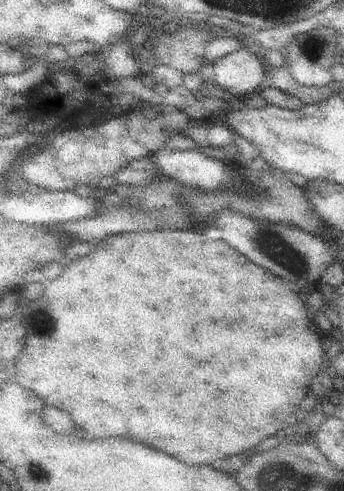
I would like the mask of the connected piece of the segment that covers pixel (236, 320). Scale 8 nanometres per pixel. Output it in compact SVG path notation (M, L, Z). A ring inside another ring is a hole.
M166 229L166 231L138 231L138 233L126 232L114 234L102 241L102 243L98 243L94 250L88 255L66 261L65 267L66 271L63 271L60 276L55 280L51 280L51 282L45 286L45 291L41 297L23 306L22 316L24 325L26 325L26 329L28 329L28 343L26 343L24 355L16 361L16 367L18 367L18 383L30 387L30 389L32 389L36 395L40 395L48 405L54 405L54 407L58 407L58 409L66 409L66 411L74 417L74 421L76 421L80 427L84 427L88 433L92 433L94 437L114 437L114 435L118 435L118 437L130 437L130 439L136 439L136 441L144 441L144 443L148 443L148 445L152 445L152 447L156 447L156 449L162 449L162 451L166 451L168 455L184 461L186 465L212 465L214 461L222 462L228 459L228 457L254 451L256 450L256 446L260 445L264 439L268 439L268 437L272 437L272 435L278 435L288 419L294 415L296 409L298 409L298 405L306 399L314 376L318 375L327 364L327 342L320 337L316 323L310 319L310 313L308 313L308 309L306 309L306 303L304 303L304 301L300 299L300 295L290 287L290 283L284 281L284 279L280 279L278 275L266 271L264 267L254 265L250 259L246 259L246 257L244 257L238 249L234 249L230 243L226 243L226 241L210 241L210 239L206 239L206 237L202 235L202 232L194 233L194 231L170 231L170 229Z

